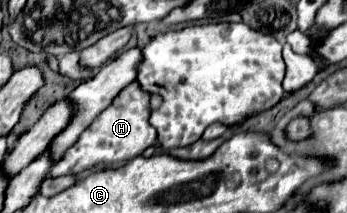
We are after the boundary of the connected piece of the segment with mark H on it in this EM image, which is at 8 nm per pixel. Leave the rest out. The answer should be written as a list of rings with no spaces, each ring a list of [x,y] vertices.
[[[134,80],[130,82],[116,98],[114,102],[80,134],[76,144],[66,150],[62,160],[52,166],[52,176],[62,174],[78,174],[92,166],[102,164],[114,164],[114,162],[126,162],[136,156],[140,156],[148,146],[156,142],[156,130],[148,122],[150,118],[150,94],[142,90],[142,86]]]

